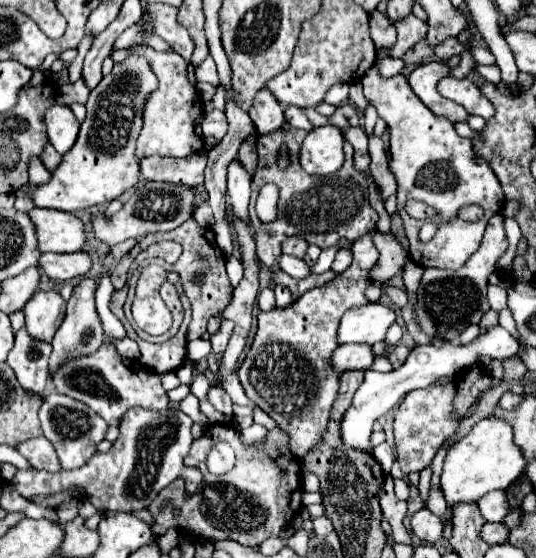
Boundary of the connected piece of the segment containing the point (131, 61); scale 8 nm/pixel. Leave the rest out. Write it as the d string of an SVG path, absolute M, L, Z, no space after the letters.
M130 56L122 64L114 64L110 76L90 92L86 102L86 118L80 124L74 148L62 156L52 178L46 184L24 184L16 196L26 196L36 208L52 208L62 212L76 212L120 198L140 182L140 166L134 156L136 138L142 128L142 108L148 94L158 86L154 72L146 58Z

